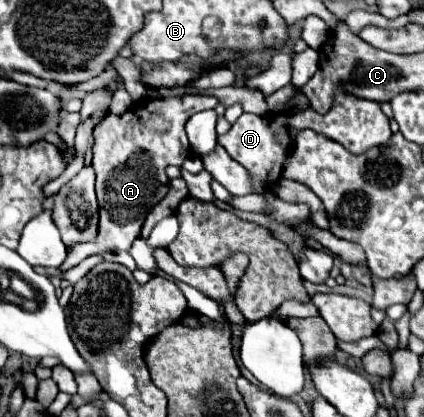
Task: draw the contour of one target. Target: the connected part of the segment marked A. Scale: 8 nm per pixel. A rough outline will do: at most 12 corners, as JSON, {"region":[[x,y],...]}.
{"region":[[216,97],[138,101],[94,129],[98,235],[60,271],[128,251]]}

